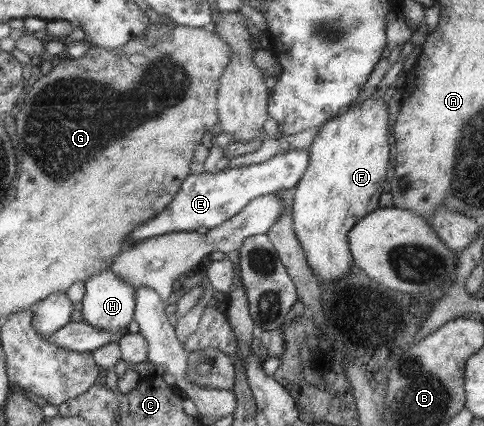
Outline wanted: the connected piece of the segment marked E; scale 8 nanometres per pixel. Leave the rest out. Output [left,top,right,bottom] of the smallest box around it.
[128,149,309,245]

